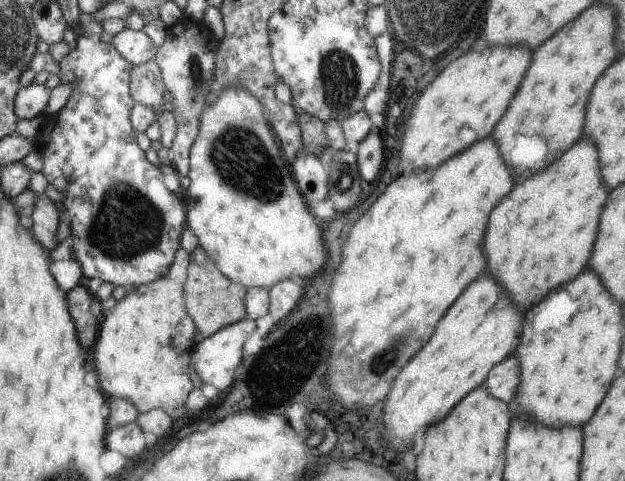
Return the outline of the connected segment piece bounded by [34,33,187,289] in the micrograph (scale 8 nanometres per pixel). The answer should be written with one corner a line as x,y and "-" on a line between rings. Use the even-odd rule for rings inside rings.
79,33
77,35
77,46
74,50
70,51
62,60
59,62
61,71
58,76
62,82
72,82
77,80
76,88
72,92
66,105
59,110
56,114
46,116
45,121
40,127
40,132
35,136
34,140
42,153
45,165
42,167
41,172
47,176
47,179
54,188
60,193
64,193
64,208
66,214
70,219
71,224
71,235
74,244
72,244
73,256
72,258
78,259
81,262
84,274
86,278
100,278
104,283
112,283
117,286
124,286
125,288
131,289
136,288
140,285
147,285
154,282
156,279
162,278
174,264
174,254
180,246
178,242
178,236
180,236
180,230
184,228
184,222
187,221
187,210
184,210
182,202
178,200
176,193
166,190
164,186
164,174
160,172
158,166
150,164
146,154
142,152
142,148
136,144
136,136
132,130
133,123
131,122
131,110
135,106
135,100
130,94
130,75
133,64
128,62
123,55
116,50
113,43
96,42
85,33

